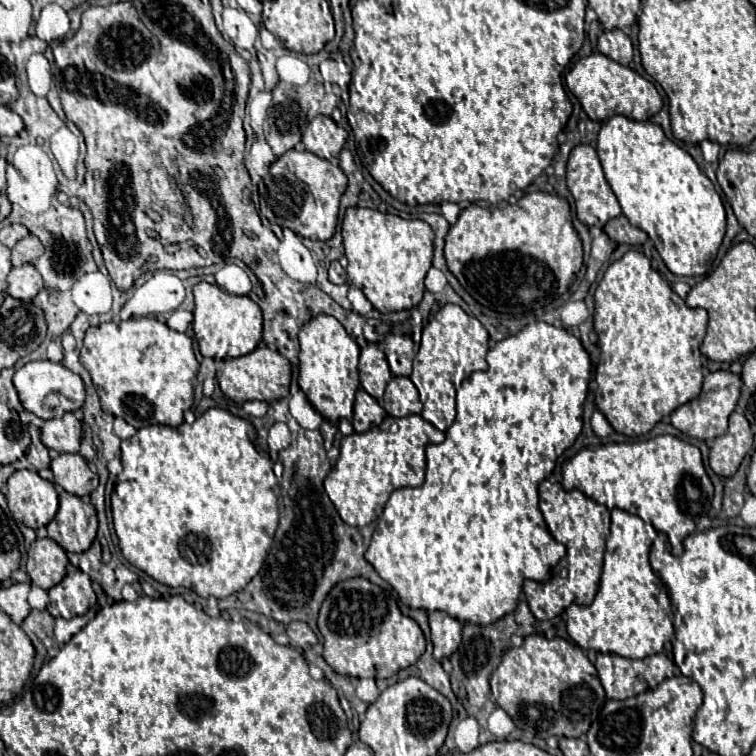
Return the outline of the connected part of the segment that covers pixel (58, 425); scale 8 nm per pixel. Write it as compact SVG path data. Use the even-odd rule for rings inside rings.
M73 413L47 419L41 427L41 441L57 453L77 453L81 443L81 421Z

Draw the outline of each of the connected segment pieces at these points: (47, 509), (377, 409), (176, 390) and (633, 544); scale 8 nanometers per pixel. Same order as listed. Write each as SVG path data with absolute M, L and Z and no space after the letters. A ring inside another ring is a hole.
M27 469L15 471L9 477L7 503L11 515L31 529L45 527L59 509L59 499L53 483Z
M359 387L355 393L355 405L353 405L353 427L357 433L369 431L371 427L377 427L383 423L385 411L383 407L363 389Z
M135 317L127 321L109 321L97 327L89 327L85 333L79 361L93 379L103 411L107 415L125 419L135 429L149 425L179 427L183 423L183 413L193 406L192 383L199 369L193 353L193 343L185 333L169 329L155 317Z
M621 509L611 511L611 533L607 537L605 549L605 563L601 573L601 585L591 605L569 605L567 613L567 633L569 637L585 651L597 653L615 653L621 657L643 659L655 653L661 653L663 645L673 637L673 607L669 601L669 593L665 583L653 573L649 565L649 549L658 531L651 524L647 524L637 515L631 515Z

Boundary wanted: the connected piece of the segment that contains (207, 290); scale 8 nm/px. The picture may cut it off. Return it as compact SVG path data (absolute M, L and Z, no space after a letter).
M205 281L193 287L193 295L195 295L193 329L203 357L211 357L211 359L241 357L257 349L261 341L261 327L263 327L263 315L257 303L253 303L247 295L243 297L231 295L221 291L217 285Z

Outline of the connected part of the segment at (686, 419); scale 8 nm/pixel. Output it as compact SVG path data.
M715 371L709 373L703 379L703 391L697 399L691 399L689 403L681 405L671 413L671 425L679 429L683 435L693 437L693 439L715 439L727 431L727 419L735 411L735 405L739 401L739 391L741 391L741 377L733 375L731 371Z

